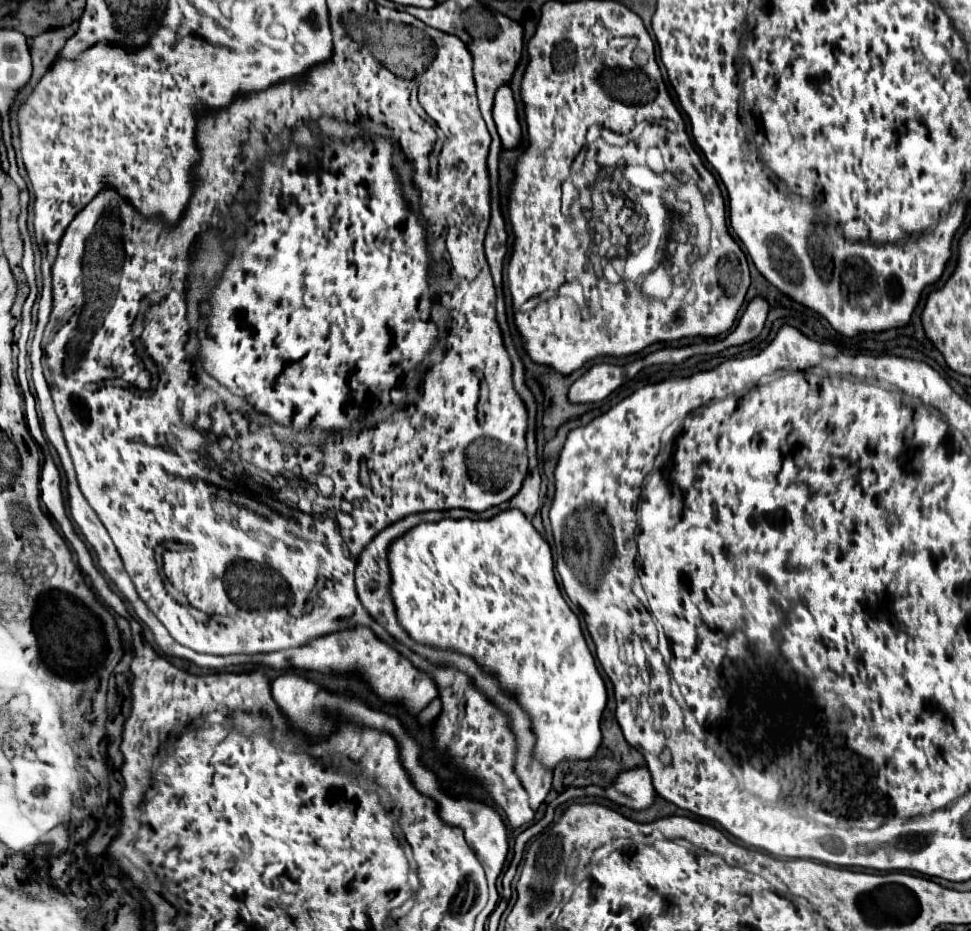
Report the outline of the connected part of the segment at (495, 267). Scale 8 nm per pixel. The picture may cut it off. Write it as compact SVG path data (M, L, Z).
M497 197L493 199L493 205L491 205L491 223L485 237L485 253L487 253L487 261L489 261L491 275L497 289L497 305L503 305L501 279L503 279L503 261L507 255L507 229L505 229L505 219L503 219Z

